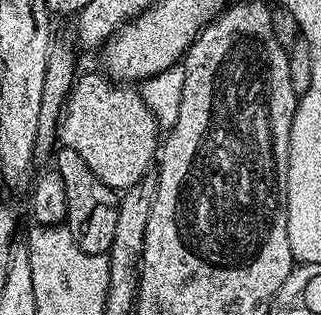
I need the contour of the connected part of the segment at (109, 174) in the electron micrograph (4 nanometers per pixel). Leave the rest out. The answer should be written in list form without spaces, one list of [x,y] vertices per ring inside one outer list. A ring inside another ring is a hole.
[[[102,72],[99,73],[87,73],[84,75],[76,76],[75,86],[71,89],[71,93],[67,96],[67,104],[63,106],[63,116],[59,119],[59,132],[57,134],[58,140],[62,142],[64,146],[73,151],[77,151],[85,163],[89,163],[89,167],[95,175],[102,179],[111,189],[116,191],[122,191],[133,187],[141,180],[141,178],[148,176],[152,172],[153,166],[157,161],[157,154],[161,149],[161,126],[159,120],[153,115],[153,111],[149,111],[149,107],[145,103],[142,92],[138,88],[132,87],[127,83],[120,83]]]

